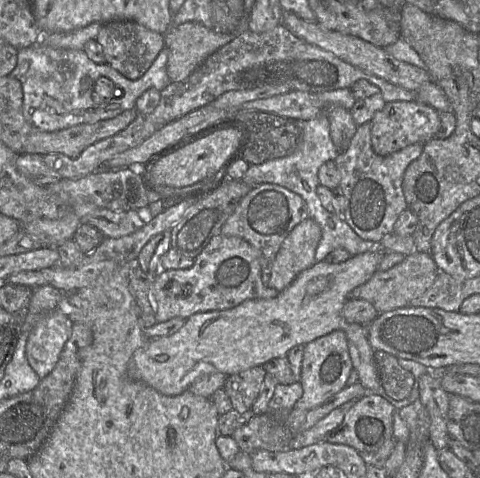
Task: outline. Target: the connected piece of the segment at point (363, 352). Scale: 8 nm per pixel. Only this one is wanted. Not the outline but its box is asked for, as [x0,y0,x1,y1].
[128,246,384,396]

